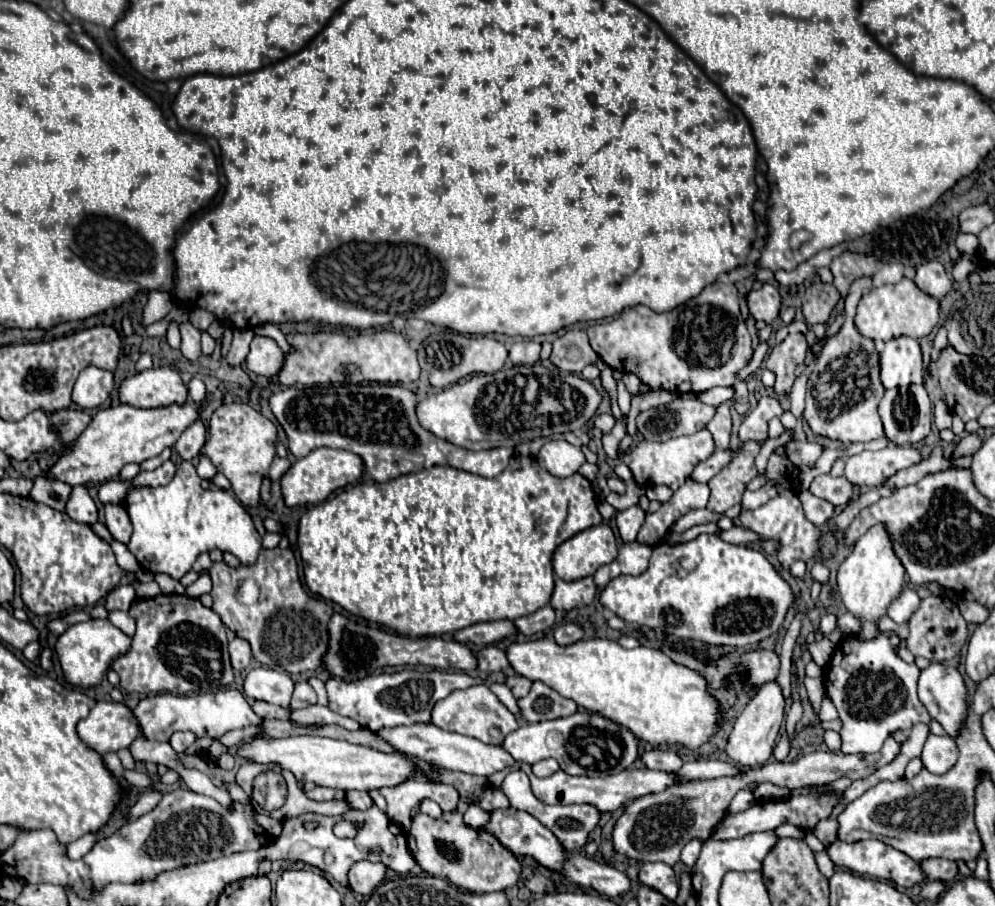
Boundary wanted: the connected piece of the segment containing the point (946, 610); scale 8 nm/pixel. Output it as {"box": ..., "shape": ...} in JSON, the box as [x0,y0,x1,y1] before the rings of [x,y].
{"box":[907,594,967,662],"shape":[[[931,594],[921,600],[919,608],[913,612],[909,620],[907,648],[913,652],[913,656],[925,656],[931,662],[947,662],[961,652],[967,640],[967,632],[967,622],[959,614],[959,608],[947,596]]]}

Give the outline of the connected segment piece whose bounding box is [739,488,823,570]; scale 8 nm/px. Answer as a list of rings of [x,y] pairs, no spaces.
[[[795,488],[781,490],[775,498],[771,498],[767,504],[763,504],[763,506],[759,506],[755,510],[743,510],[739,520],[741,520],[741,526],[745,530],[753,530],[761,540],[775,540],[779,544],[775,556],[777,556],[779,564],[785,570],[789,570],[789,566],[795,560],[813,562],[815,556],[821,552],[821,536],[823,536],[823,532],[819,530],[819,526],[815,526],[809,520],[805,520],[805,512],[801,508],[799,492]]]

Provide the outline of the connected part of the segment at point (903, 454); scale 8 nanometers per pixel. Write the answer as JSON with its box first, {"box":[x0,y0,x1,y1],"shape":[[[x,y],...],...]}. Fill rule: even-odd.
{"box":[844,444,919,488],"shape":[[[895,444],[877,452],[865,450],[847,460],[844,476],[859,488],[881,486],[895,472],[917,464],[919,458],[915,448],[899,448]]]}

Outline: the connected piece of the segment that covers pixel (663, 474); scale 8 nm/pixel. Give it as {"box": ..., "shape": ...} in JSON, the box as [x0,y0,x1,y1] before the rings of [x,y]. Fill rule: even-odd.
{"box":[623,430,715,490],"shape":[[[699,430],[691,436],[681,436],[681,438],[671,438],[667,442],[639,442],[635,448],[631,448],[625,456],[623,456],[623,462],[631,468],[633,472],[633,478],[637,484],[641,486],[659,486],[659,484],[665,484],[669,486],[671,490],[677,490],[679,486],[685,484],[687,476],[691,474],[691,470],[707,460],[711,454],[715,452],[715,444],[713,444],[713,438],[709,434],[709,430]]]}

